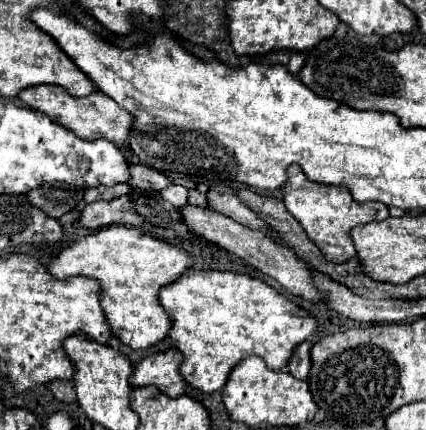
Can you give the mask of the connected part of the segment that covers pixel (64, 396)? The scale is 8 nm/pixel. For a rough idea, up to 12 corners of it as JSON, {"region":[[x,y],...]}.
{"region":[[54,380],[50,390],[62,402],[76,402],[72,380]]}

